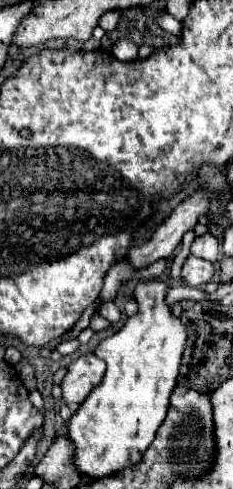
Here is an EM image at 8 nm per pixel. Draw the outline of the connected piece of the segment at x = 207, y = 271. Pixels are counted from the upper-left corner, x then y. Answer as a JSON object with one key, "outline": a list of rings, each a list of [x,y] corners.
{"outline":[[[188,255],[184,267],[182,267],[182,279],[190,285],[190,287],[196,287],[196,285],[204,285],[208,281],[212,281],[212,277],[216,275],[216,265],[206,261],[206,259],[200,259],[200,257],[194,257],[194,255]]]}

